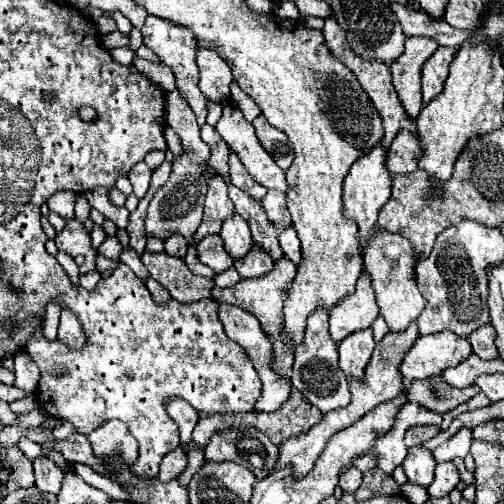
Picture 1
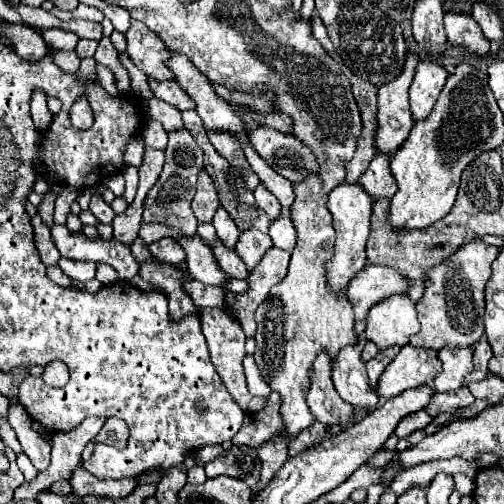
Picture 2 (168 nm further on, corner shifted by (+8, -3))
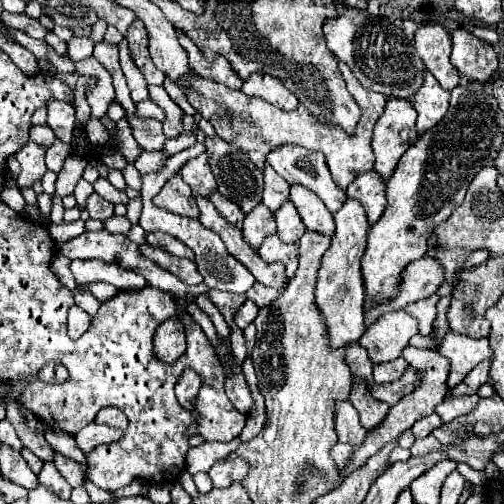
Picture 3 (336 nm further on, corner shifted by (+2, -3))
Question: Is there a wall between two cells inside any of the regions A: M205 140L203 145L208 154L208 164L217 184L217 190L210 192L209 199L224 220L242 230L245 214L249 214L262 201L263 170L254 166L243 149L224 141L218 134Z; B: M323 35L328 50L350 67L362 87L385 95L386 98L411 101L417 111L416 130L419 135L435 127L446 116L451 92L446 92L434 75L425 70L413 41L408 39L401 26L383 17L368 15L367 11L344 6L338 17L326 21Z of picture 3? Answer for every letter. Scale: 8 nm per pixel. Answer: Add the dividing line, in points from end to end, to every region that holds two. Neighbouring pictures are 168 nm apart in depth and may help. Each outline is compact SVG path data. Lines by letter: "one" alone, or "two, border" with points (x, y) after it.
A: two, border (216, 190), (232, 200), (245, 213)
B: two, border (425, 70), (422, 84), (413, 95), (412, 102)

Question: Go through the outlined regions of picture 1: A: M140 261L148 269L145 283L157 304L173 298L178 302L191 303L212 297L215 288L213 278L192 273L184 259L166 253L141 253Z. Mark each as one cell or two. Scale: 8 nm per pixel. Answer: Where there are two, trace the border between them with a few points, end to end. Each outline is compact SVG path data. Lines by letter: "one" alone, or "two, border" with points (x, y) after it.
A: two, border (149, 275), (159, 281), (167, 289), (170, 296)

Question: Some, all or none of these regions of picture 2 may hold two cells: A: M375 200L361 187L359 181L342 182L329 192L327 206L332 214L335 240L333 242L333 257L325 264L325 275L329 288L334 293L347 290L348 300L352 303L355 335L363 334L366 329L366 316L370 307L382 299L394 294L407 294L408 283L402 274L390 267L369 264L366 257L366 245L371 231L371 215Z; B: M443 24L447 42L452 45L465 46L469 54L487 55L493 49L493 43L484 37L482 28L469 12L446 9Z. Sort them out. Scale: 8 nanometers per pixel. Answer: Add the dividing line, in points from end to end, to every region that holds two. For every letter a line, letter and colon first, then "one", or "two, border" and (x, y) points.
A: two, border (368, 263), (347, 283), (347, 289)
B: one

